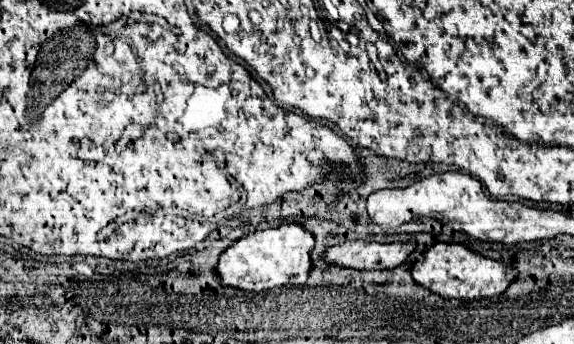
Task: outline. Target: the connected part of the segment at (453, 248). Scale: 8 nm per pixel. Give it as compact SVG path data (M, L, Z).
M435 243L415 261L411 275L419 285L445 299L473 301L505 293L505 289L509 289L509 285L515 281L517 269L511 263L493 261L483 255L477 255L459 243Z

